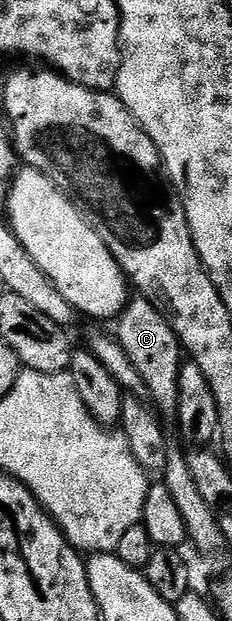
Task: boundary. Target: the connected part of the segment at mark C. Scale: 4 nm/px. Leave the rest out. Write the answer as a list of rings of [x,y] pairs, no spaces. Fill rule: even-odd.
[[[144,298],[130,299],[122,309],[121,315],[116,317],[116,324],[117,345],[121,347],[123,354],[127,354],[127,358],[131,358],[131,366],[135,366],[139,378],[143,378],[143,389],[146,393],[149,392],[150,398],[153,399],[152,407],[162,417],[176,417],[183,349],[175,330],[166,322],[164,314],[152,302]]]

